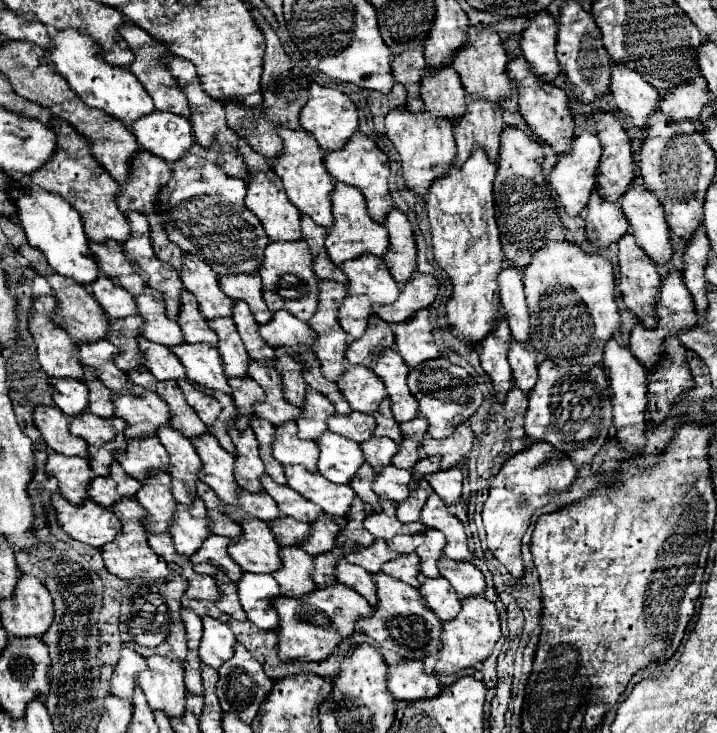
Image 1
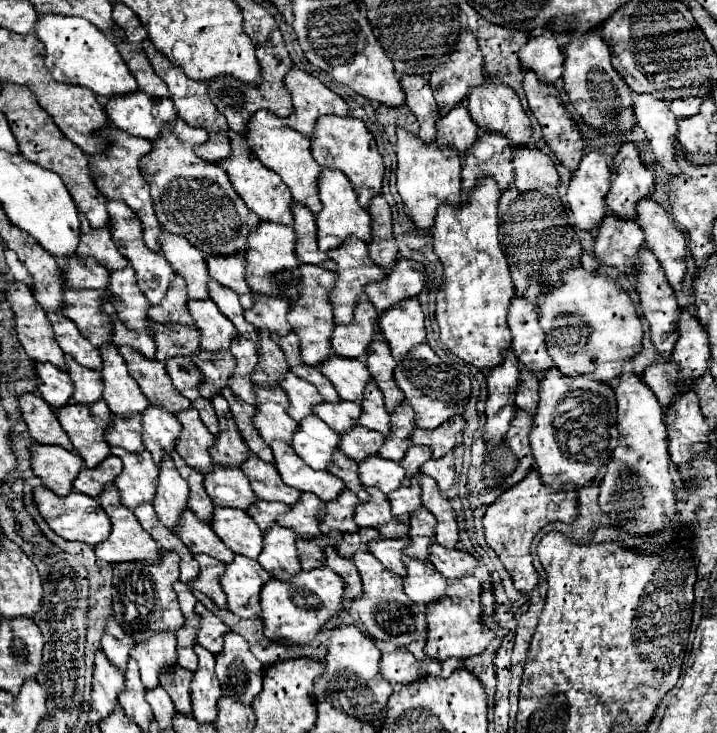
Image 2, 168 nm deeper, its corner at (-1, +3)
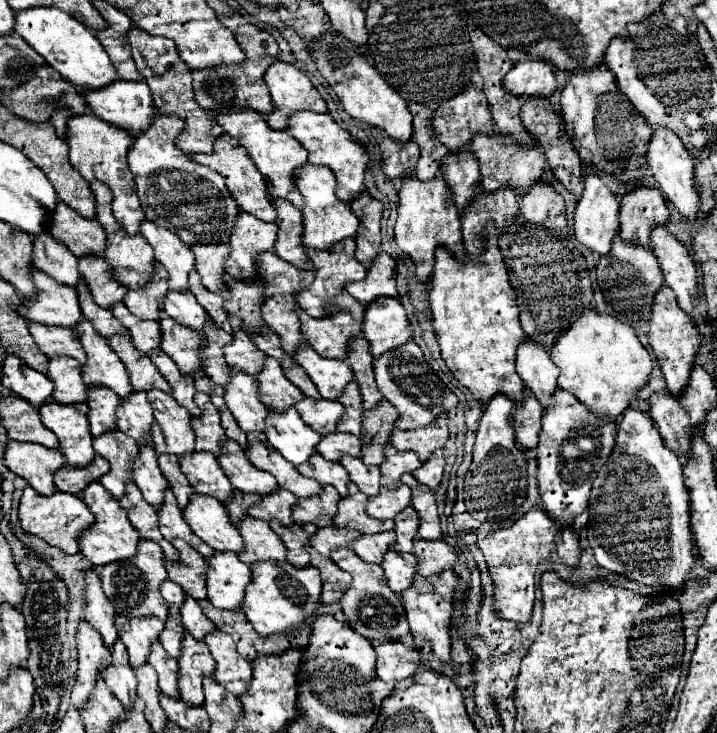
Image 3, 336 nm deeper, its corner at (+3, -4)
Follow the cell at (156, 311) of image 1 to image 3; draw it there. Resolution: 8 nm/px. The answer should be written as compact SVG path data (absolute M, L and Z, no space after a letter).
M95 255L79 257L79 271L93 295L93 301L99 307L109 309L113 303L119 303L127 295L127 287L123 287L113 277L103 257L95 257Z

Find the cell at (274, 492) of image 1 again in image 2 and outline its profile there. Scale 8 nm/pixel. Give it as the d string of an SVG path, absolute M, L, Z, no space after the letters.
M253 454L245 460L245 464L241 464L241 470L247 474L251 488L257 496L261 496L261 500L293 506L301 498L301 492L281 484L281 476L277 476L277 470L271 464L259 460Z

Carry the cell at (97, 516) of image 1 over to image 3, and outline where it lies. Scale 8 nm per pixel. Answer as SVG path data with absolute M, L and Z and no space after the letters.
M25 487L23 495L21 495L21 503L19 503L19 521L25 533L35 535L39 539L43 539L45 543L61 549L63 553L75 555L79 551L79 543L77 543L77 535L91 527L93 523L93 515L91 511L85 507L85 503L81 499L77 499L77 495L69 495L63 491L55 491L49 497L39 495L33 487Z

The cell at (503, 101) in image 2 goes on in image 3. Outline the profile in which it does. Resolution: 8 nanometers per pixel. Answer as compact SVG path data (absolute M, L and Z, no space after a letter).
M499 133L495 135L477 135L477 139L471 141L471 153L475 155L475 159L481 165L481 185L487 193L497 191L499 187L507 185L515 191L527 191L529 187L533 187L533 183L539 183L543 173L545 173L545 155L539 147L527 147L521 151L519 145L509 143L509 137L503 137Z

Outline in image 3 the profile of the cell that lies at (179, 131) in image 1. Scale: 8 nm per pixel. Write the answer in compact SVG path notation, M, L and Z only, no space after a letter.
M117 79L117 83L113 83L113 87L101 87L101 91L85 91L85 101L89 103L91 111L99 119L103 119L103 121L107 121L119 129L125 129L131 135L145 131L153 121L155 105L153 105L149 87L143 81Z

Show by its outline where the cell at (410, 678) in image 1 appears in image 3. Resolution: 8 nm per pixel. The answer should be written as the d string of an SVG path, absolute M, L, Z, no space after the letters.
M401 641L375 643L375 651L377 651L377 675L385 683L395 683L411 677L421 663L417 649L407 647Z

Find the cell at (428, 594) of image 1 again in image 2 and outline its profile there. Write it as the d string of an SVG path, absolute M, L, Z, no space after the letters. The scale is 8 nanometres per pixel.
M403 556L403 562L407 566L405 576L405 594L419 606L429 606L441 592L447 588L447 580L433 568L429 560L415 560L409 556Z

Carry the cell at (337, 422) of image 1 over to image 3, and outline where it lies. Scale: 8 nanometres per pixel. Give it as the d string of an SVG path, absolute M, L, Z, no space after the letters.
M301 399L299 403L295 403L297 413L301 415L301 419L313 427L313 431L317 431L319 435L329 435L337 429L337 421L343 415L343 405L337 401L327 401L327 399Z

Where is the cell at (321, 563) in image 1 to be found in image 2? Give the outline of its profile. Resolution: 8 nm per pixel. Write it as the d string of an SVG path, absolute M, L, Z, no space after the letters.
M297 538L297 552L299 552L303 570L315 570L315 568L325 566L325 552L317 542Z

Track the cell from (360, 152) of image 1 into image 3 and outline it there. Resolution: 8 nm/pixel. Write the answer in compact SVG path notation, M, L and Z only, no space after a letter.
M297 111L289 117L289 127L287 131L307 149L309 153L309 163L315 165L325 165L335 173L337 179L337 189L335 195L345 201L351 203L361 191L363 191L363 177L365 177L365 167L367 167L367 153L365 149L345 131L341 129L329 113L313 113L313 111Z

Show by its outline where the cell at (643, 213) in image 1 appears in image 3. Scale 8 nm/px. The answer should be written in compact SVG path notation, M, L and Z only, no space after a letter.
M655 227L651 235L651 247L661 263L665 283L675 291L679 307L689 313L693 301L699 297L697 267L687 247L677 241L665 227Z

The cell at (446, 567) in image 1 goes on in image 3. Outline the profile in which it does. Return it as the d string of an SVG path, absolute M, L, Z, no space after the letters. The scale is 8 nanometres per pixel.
M417 537L417 543L413 543L413 555L417 557L417 573L423 577L435 575L443 569L451 569L457 561L457 553L443 539L425 541Z

